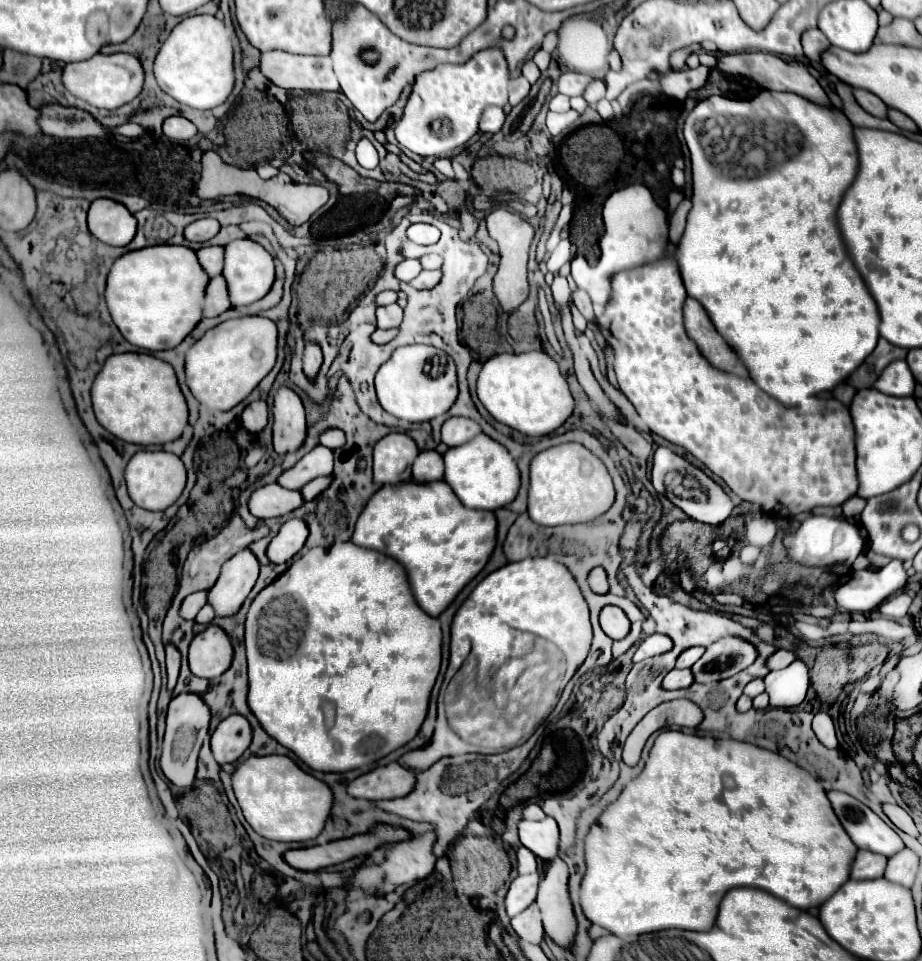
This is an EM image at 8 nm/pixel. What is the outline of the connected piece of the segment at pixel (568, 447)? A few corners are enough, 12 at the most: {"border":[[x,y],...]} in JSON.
{"border":[[580,443],[530,463],[528,515],[586,523],[614,503],[604,463]]}

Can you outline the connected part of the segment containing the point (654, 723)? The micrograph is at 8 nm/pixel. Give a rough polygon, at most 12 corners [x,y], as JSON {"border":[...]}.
{"border":[[688,699],[654,707],[628,735],[622,759],[636,765],[648,737],[664,727],[696,727]]}

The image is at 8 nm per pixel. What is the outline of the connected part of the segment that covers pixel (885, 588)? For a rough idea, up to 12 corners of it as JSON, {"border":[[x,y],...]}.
{"border":[[902,561],[853,571],[836,589],[838,606],[869,613],[904,589]]}

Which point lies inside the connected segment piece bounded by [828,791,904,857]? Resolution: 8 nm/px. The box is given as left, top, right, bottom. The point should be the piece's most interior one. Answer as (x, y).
(866, 829)

